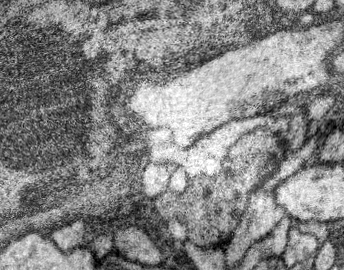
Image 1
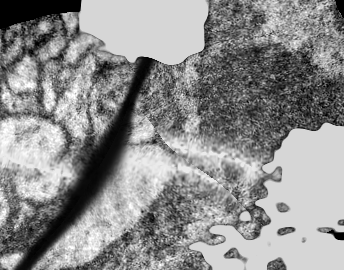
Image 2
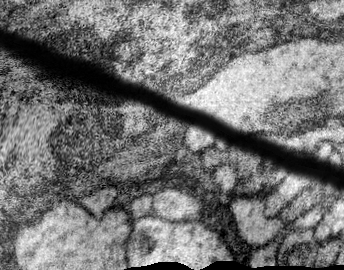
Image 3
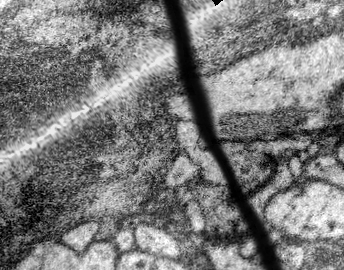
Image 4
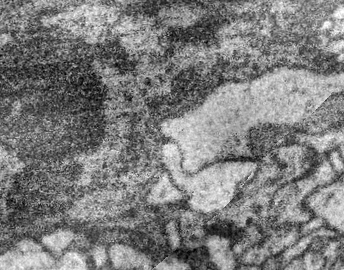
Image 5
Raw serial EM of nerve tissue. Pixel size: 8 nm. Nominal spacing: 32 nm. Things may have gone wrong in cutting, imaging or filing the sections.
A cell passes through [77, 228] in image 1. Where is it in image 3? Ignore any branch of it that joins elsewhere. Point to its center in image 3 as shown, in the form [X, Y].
[100, 201]

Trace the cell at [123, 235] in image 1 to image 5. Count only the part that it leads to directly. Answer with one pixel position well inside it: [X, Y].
[124, 257]

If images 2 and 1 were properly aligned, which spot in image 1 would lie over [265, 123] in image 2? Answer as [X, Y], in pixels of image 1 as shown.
[35, 83]

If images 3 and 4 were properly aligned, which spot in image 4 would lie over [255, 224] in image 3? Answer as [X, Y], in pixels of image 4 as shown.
[230, 265]

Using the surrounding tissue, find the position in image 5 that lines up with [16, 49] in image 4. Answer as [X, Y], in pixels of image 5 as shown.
[32, 30]

